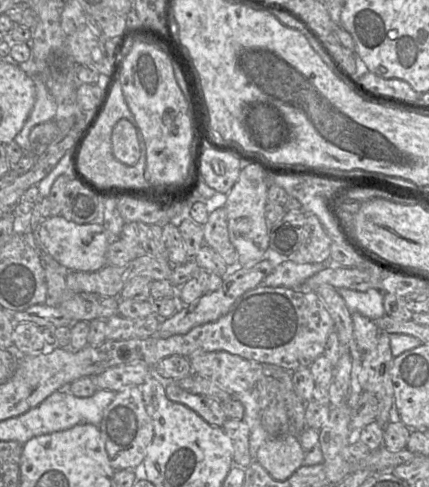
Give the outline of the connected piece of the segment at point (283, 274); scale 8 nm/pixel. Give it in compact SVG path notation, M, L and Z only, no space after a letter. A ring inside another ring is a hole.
M270 248L265 253L264 259L268 259L275 269L264 278L260 286L299 289L305 280L329 266L329 261L297 263L291 260L278 265L278 256L280 255Z

